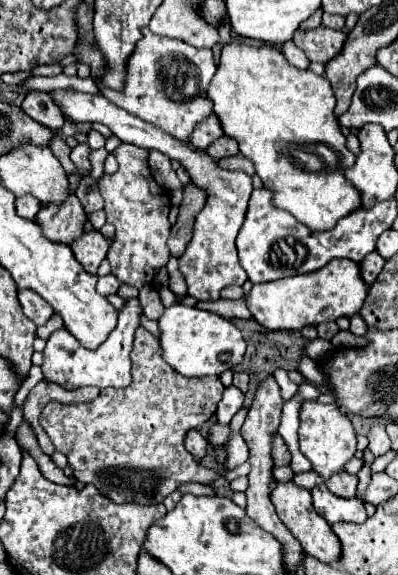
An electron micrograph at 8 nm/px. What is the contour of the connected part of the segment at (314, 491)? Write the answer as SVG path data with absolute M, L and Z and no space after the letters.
M325 484L311 488L311 498L313 498L315 512L319 516L323 516L329 524L337 524L337 522L363 524L367 520L367 512L365 512L365 506L361 500L339 498L333 492L329 492L329 488Z

